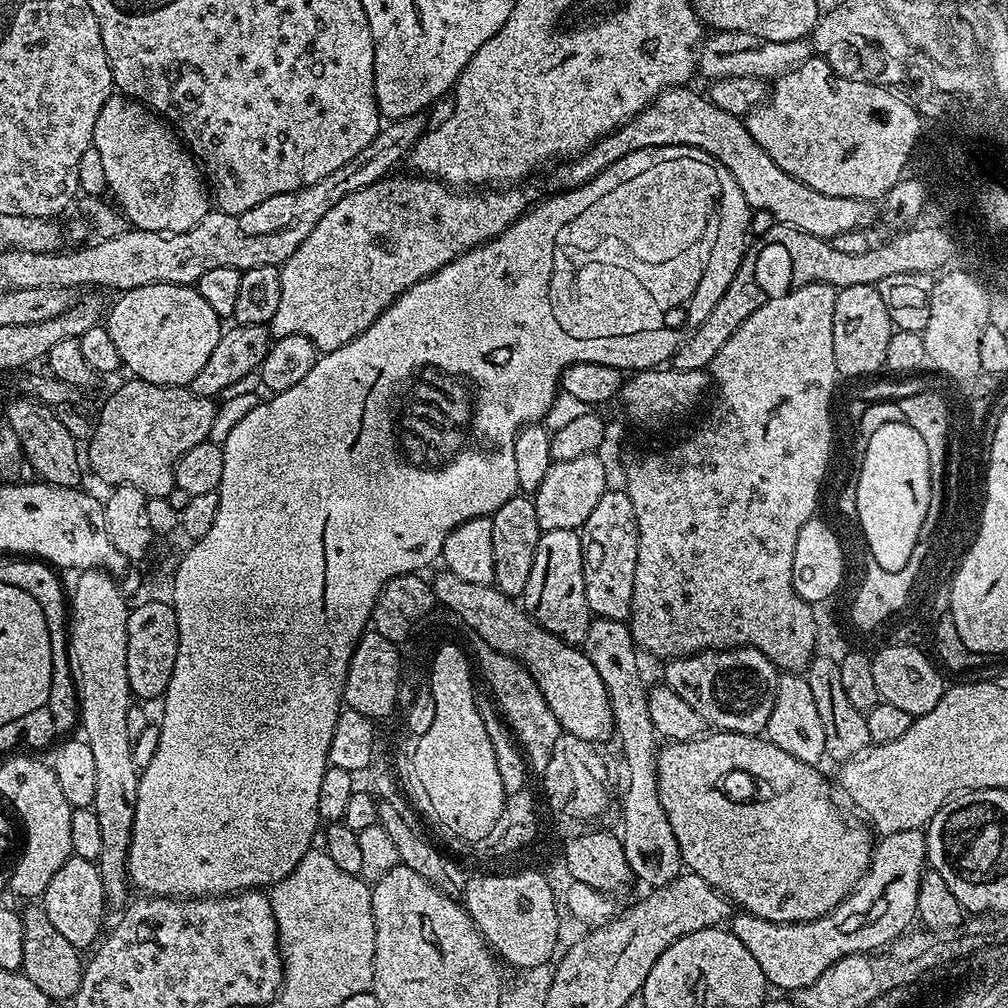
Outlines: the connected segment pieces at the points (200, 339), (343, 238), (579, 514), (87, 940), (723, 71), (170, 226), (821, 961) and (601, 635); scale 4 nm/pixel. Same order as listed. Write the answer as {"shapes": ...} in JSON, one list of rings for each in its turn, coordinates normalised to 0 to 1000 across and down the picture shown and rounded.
{"shapes":[[[[150,282],[149,284],[137,284],[129,287],[128,290],[119,290],[116,298],[112,300],[111,307],[105,310],[105,324],[109,335],[113,338],[113,343],[117,346],[117,355],[124,366],[128,365],[130,372],[137,377],[144,377],[150,381],[156,381],[158,385],[178,385],[180,383],[189,382],[192,371],[204,363],[204,355],[208,355],[208,347],[216,343],[216,335],[220,328],[220,314],[212,312],[212,307],[200,296],[200,292],[195,286],[188,282]]],[[[386,173],[351,192],[343,192],[339,200],[331,200],[331,204],[319,212],[319,220],[315,220],[288,256],[277,263],[280,293],[268,322],[271,334],[302,332],[318,350],[343,343],[407,284],[422,274],[431,273],[459,250],[475,246],[481,238],[498,232],[520,213],[526,202],[512,185],[485,189],[488,191],[483,198],[480,194],[459,194],[456,191],[459,189],[449,189],[445,184],[416,173],[393,174]]],[[[586,448],[577,450],[575,454],[551,457],[546,462],[546,466],[542,466],[542,474],[538,474],[538,482],[534,482],[530,490],[537,528],[578,524],[589,502],[593,502],[597,490],[605,484],[603,464],[594,456],[595,454],[592,449]]],[[[68,849],[65,855],[62,855],[54,871],[50,871],[50,879],[46,879],[42,890],[42,900],[46,911],[50,911],[51,917],[58,922],[58,927],[62,927],[62,931],[65,931],[69,938],[80,942],[90,941],[100,932],[99,920],[103,917],[103,905],[105,906],[98,860],[85,851]]],[[[707,31],[705,35],[699,39],[695,44],[692,53],[692,71],[696,76],[699,75],[699,80],[705,81],[707,79],[715,79],[716,77],[736,77],[737,75],[743,75],[744,77],[752,77],[753,79],[760,79],[763,81],[769,80],[771,75],[777,75],[779,71],[785,69],[785,67],[792,67],[794,64],[800,63],[801,60],[807,59],[808,49],[801,39],[789,40],[788,42],[764,42],[760,38],[752,38],[748,34],[740,34],[739,32],[712,32]]],[[[112,93],[107,96],[97,113],[97,119],[93,121],[91,146],[97,149],[101,157],[110,197],[126,215],[130,225],[154,230],[184,230],[200,220],[208,208],[208,190],[189,150],[185,149],[180,136],[159,119],[162,118],[140,100],[123,93]]],[[[908,821],[877,829],[874,834],[868,838],[863,859],[849,881],[818,909],[791,917],[764,915],[737,903],[725,910],[724,924],[748,946],[765,979],[767,976],[789,986],[832,951],[851,944],[868,945],[902,924],[904,913],[910,912],[911,879],[921,857],[921,831]]],[[[604,611],[588,614],[577,643],[582,647],[585,657],[589,657],[589,665],[593,665],[593,673],[597,673],[601,681],[603,697],[607,701],[609,726],[612,731],[615,729],[615,742],[623,757],[623,787],[619,790],[617,824],[621,855],[625,855],[625,863],[632,874],[643,877],[644,882],[656,881],[675,868],[677,854],[673,831],[669,831],[669,823],[665,823],[665,815],[657,804],[651,783],[653,731],[649,716],[645,714],[644,680],[639,679],[639,671],[635,668],[636,648],[627,632],[626,622],[620,616]]]]}

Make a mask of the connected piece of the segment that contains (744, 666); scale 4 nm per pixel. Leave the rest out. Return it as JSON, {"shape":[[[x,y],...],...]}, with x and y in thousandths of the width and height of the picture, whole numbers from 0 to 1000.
{"shape":[[[723,643],[691,647],[688,651],[672,651],[664,654],[659,663],[658,678],[673,688],[692,708],[696,708],[699,719],[716,726],[731,726],[748,730],[757,727],[764,716],[764,706],[768,704],[768,692],[772,685],[774,671],[770,660],[750,643]]]}

